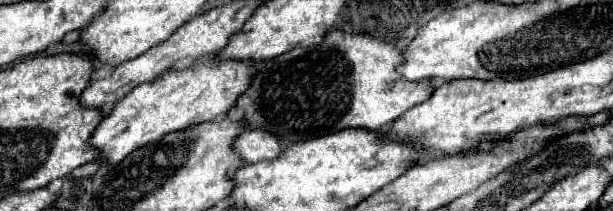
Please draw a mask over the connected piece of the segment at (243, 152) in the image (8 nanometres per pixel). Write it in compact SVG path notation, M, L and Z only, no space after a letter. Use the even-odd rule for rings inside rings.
M248 129L234 139L232 149L244 163L258 163L278 157L280 145L276 137L270 137L270 133L258 133L256 129Z

